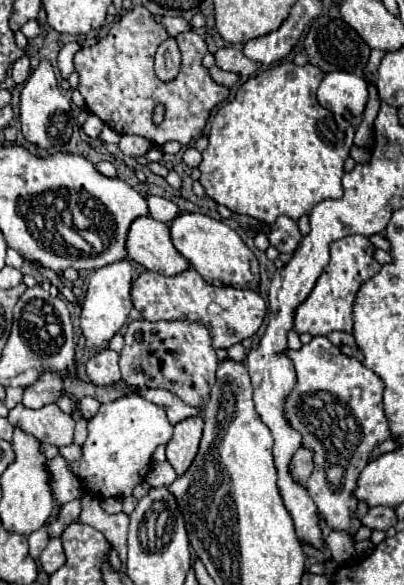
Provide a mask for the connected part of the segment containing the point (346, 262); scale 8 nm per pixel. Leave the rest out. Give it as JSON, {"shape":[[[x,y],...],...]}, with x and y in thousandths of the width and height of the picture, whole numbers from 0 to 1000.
{"shape":[[[859,402],[814,419],[819,446],[785,477],[770,504],[730,532],[730,566],[770,573],[809,573],[819,566],[874,566],[874,521],[884,497],[899,484],[928,474],[943,463],[943,453],[928,446],[928,419],[903,402]]]}

